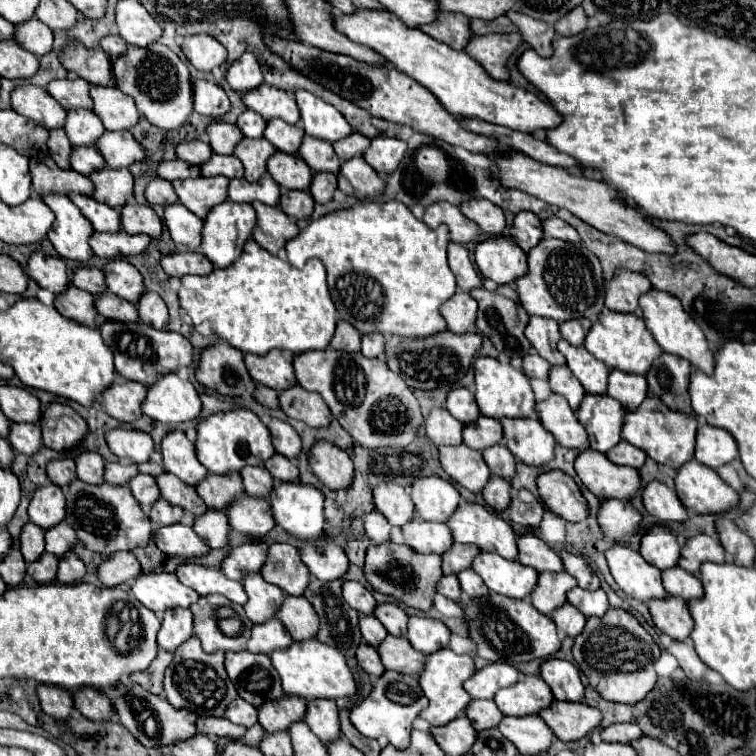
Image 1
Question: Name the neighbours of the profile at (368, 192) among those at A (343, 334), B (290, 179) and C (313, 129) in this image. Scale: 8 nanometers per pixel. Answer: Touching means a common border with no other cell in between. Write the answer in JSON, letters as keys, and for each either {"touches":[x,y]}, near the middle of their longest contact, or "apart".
{"A":"apart","B":"apart","C":"apart"}

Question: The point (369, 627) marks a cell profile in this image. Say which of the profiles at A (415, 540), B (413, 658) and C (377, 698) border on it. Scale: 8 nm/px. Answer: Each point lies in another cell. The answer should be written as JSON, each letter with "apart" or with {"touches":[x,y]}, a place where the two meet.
{"A":"apart","B":{"touches":[382,641]},"C":"apart"}

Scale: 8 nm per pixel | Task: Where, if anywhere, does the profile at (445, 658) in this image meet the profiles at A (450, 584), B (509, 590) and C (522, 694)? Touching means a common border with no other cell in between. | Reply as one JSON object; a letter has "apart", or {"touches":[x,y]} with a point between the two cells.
{"A":"apart","B":"apart","C":"apart"}

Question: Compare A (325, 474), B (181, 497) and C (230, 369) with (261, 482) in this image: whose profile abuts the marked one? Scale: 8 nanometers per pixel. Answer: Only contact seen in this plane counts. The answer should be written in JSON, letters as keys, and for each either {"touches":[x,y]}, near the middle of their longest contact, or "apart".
{"A":"apart","B":"apart","C":"apart"}

